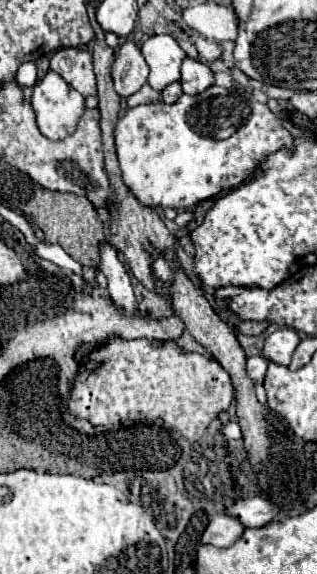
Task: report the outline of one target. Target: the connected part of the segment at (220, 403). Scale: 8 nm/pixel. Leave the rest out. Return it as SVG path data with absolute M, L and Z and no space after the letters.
M116 334L108 336L100 346L92 348L86 360L80 364L68 398L68 412L76 418L88 420L92 426L108 426L120 420L164 420L174 430L178 430L188 442L196 442L210 422L218 418L220 412L228 410L234 398L234 386L228 372L214 360L198 352L184 352L174 340L164 340L160 346L150 338L124 340Z

